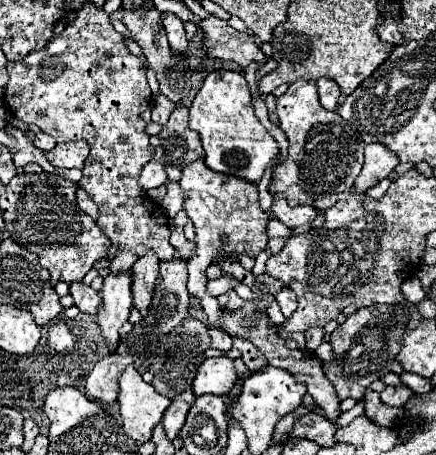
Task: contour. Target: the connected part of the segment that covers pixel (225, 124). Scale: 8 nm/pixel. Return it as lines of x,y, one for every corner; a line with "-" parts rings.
211,71
205,77
197,97
193,99
189,107
189,127
197,131
201,137
201,143
205,149
205,165
217,173
225,173
225,175
233,175
239,179
247,179
251,183
259,183
265,169
279,155
277,141
271,137
271,133
261,125
261,121
253,113
251,89
249,89
247,79
239,71

